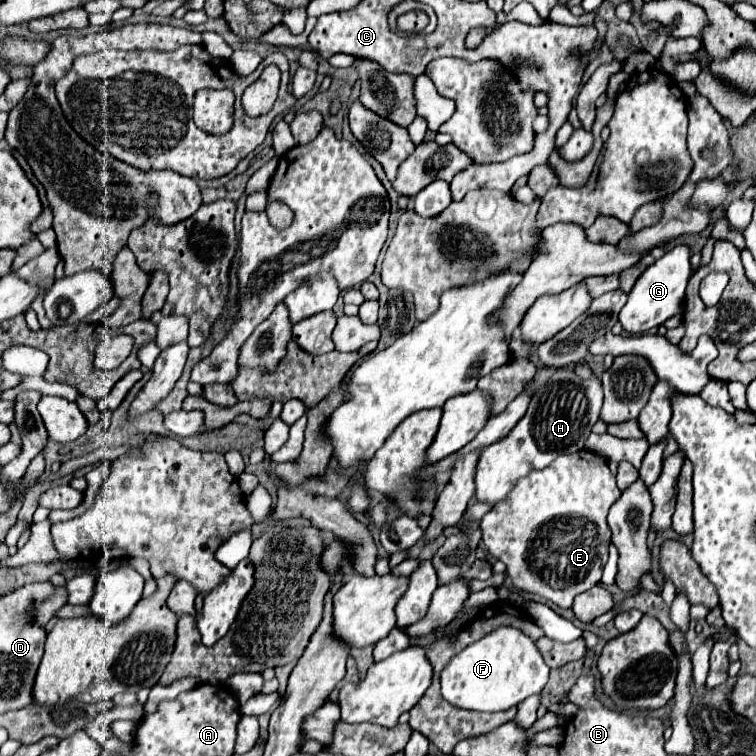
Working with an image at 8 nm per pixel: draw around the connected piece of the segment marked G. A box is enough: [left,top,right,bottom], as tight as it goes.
[619,245,693,335]

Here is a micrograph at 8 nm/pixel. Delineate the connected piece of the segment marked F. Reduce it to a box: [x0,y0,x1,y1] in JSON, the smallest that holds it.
[441,627,549,711]

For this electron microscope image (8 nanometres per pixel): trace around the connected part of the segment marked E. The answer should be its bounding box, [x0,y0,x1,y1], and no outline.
[481,451,621,609]

